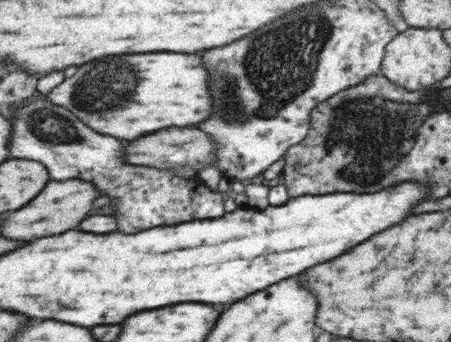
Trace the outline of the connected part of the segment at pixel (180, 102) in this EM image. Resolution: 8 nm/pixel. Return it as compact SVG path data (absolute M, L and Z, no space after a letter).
M187 53L101 57L99 61L91 61L91 65L81 65L44 97L53 105L71 109L77 117L83 117L97 133L125 141L165 127L191 127L205 121L211 113L207 69L199 55Z

